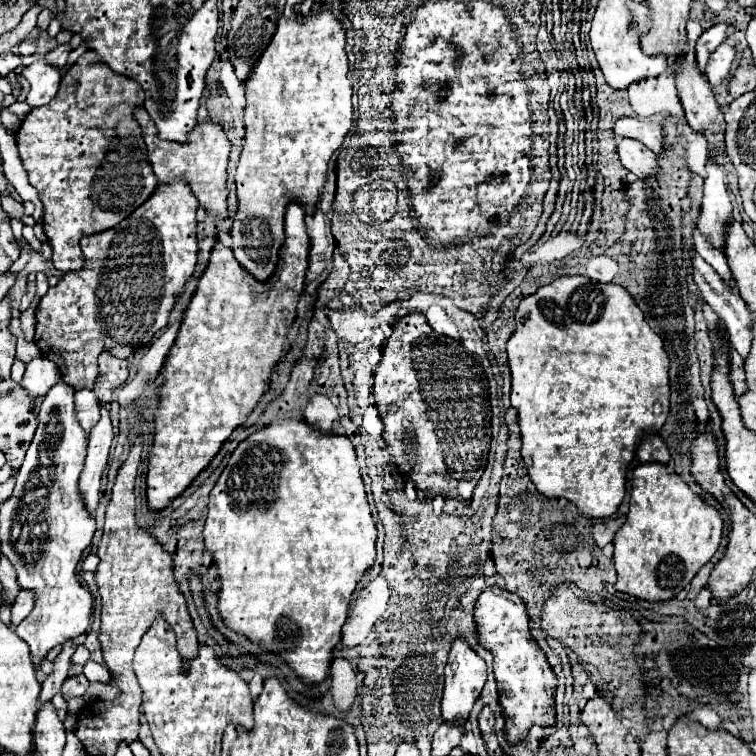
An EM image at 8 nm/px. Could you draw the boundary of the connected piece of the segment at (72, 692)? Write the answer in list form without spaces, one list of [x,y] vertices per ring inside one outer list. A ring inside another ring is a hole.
[[[79,674],[75,678],[65,680],[63,686],[61,686],[61,692],[63,692],[63,698],[69,700],[69,698],[75,698],[75,696],[81,696],[87,688],[89,688],[89,680],[83,674]]]

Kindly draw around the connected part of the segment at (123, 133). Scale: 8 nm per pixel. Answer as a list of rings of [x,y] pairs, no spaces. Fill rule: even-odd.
[[[79,60],[63,74],[55,100],[31,110],[15,134],[29,182],[43,200],[43,230],[53,248],[53,266],[61,272],[83,268],[85,256],[79,246],[83,236],[117,226],[157,186],[133,116],[133,108],[143,100],[137,80],[113,72],[101,60],[87,64]]]

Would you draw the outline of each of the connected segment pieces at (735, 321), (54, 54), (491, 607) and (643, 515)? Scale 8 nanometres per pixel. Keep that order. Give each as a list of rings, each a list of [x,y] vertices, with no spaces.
[[[691,248],[691,270],[693,270],[693,280],[699,286],[699,292],[703,300],[713,308],[713,312],[727,324],[727,334],[731,340],[731,346],[745,358],[749,352],[749,342],[751,342],[751,312],[747,304],[729,288],[721,282],[721,276]]]
[[[59,44],[55,50],[47,52],[45,58],[47,58],[49,64],[55,64],[57,68],[63,68],[63,66],[67,64],[69,54],[71,54],[71,46],[69,46],[69,44]]]
[[[497,584],[483,590],[475,606],[475,622],[479,626],[479,642],[493,654],[493,672],[505,716],[505,734],[511,744],[525,738],[533,724],[555,724],[555,690],[557,676],[529,632],[527,606],[519,596],[499,588]]]
[[[647,462],[633,468],[631,500],[625,524],[615,534],[615,568],[619,592],[655,602],[675,598],[719,548],[723,520],[715,506],[695,494],[665,464]]]

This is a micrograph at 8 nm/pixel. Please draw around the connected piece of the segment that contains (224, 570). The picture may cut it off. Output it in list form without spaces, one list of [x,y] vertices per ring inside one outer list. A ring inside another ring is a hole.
[[[287,414],[273,418],[271,424],[253,432],[249,438],[239,442],[239,446],[233,450],[227,466],[223,468],[217,484],[211,490],[209,514],[205,520],[203,538],[205,538],[205,548],[213,556],[213,562],[217,562],[217,574],[221,578],[219,614],[225,620],[225,624],[229,628],[233,628],[235,632],[241,632],[247,638],[263,644],[265,650],[283,654],[283,660],[295,670],[297,676],[303,678],[305,684],[323,682],[325,676],[329,674],[329,662],[333,658],[331,652],[333,652],[337,640],[341,638],[341,626],[345,624],[353,590],[357,588],[361,574],[369,566],[373,566],[373,562],[375,562],[377,530],[375,530],[375,520],[373,520],[371,510],[369,510],[367,492],[365,492],[365,484],[361,478],[361,468],[357,464],[357,454],[355,454],[351,440],[347,436],[341,436],[341,434],[321,432],[315,426],[307,424],[305,420],[297,420],[297,418],[291,418]]]

